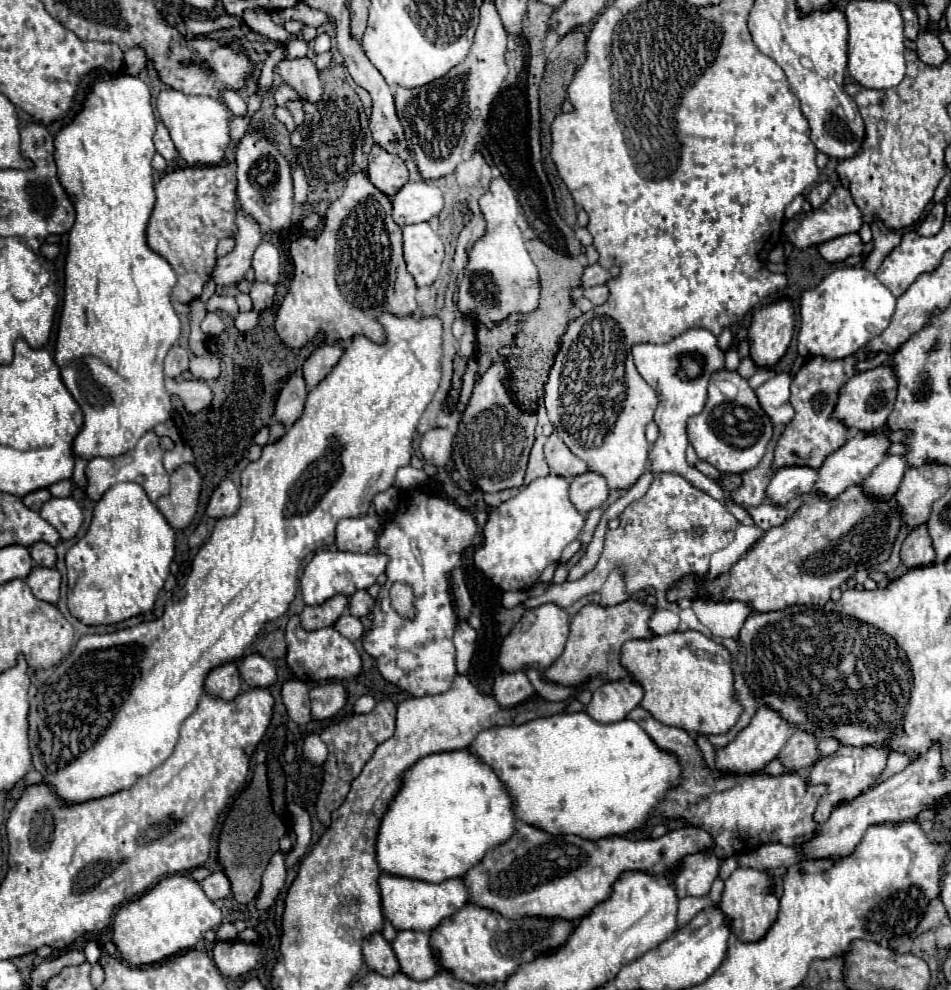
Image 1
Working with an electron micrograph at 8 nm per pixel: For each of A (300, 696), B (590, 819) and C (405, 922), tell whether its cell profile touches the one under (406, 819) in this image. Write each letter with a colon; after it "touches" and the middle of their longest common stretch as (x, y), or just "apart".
A: apart
B: touches (500, 778)
C: touches (420, 879)

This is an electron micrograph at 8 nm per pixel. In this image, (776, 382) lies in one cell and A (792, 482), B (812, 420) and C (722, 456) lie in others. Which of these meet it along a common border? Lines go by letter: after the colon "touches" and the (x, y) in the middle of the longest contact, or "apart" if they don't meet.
A: apart
B: touches (790, 403)
C: touches (763, 409)

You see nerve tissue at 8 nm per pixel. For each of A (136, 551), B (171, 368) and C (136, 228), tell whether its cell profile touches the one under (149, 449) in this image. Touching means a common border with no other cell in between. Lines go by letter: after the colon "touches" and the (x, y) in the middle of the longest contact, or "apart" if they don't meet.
A: touches (128, 481)
B: apart
C: touches (121, 453)

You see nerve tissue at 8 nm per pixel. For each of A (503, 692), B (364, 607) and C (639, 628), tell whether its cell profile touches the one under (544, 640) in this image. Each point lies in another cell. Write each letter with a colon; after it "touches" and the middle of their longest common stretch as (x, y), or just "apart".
A: touches (512, 671)
B: apart
C: touches (564, 644)

